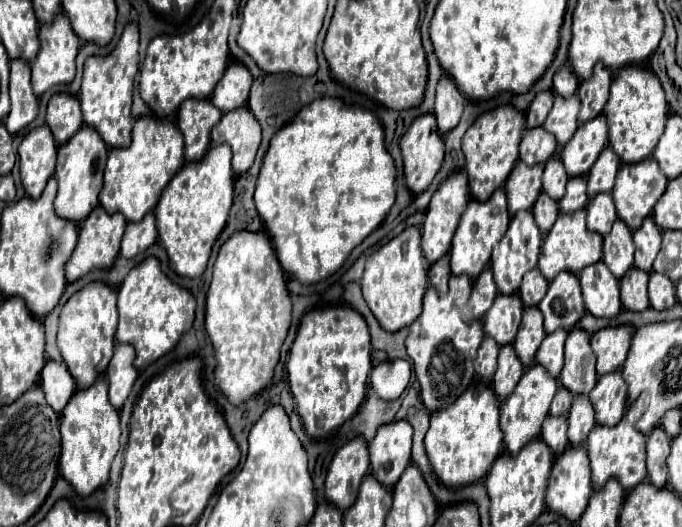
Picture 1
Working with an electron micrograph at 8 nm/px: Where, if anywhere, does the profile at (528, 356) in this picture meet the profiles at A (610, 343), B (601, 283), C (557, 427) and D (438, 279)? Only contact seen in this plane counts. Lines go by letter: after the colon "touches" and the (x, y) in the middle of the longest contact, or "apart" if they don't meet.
A: apart
B: apart
C: apart
D: apart

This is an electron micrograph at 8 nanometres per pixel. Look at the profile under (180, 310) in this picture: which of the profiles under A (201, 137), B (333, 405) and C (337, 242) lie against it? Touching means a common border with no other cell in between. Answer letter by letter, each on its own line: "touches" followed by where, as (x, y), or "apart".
A: apart
B: apart
C: apart

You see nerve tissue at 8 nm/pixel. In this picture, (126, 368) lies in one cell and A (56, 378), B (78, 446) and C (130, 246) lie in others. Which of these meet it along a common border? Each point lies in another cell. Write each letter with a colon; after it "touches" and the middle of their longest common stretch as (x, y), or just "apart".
A: apart
B: touches (108, 394)
C: apart

